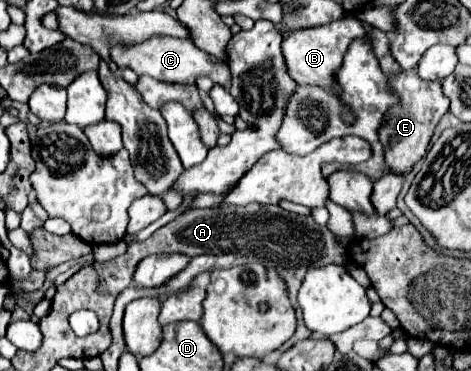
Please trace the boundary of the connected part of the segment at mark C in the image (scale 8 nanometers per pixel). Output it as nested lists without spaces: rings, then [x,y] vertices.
[[[151,37],[149,41],[131,47],[117,45],[117,49],[111,49],[111,59],[117,63],[117,67],[129,67],[137,75],[151,75],[159,81],[195,83],[195,79],[201,75],[207,75],[213,83],[221,83],[223,87],[229,87],[231,81],[231,71],[225,63],[209,57],[207,53],[197,49],[191,41],[181,41],[175,37]]]

